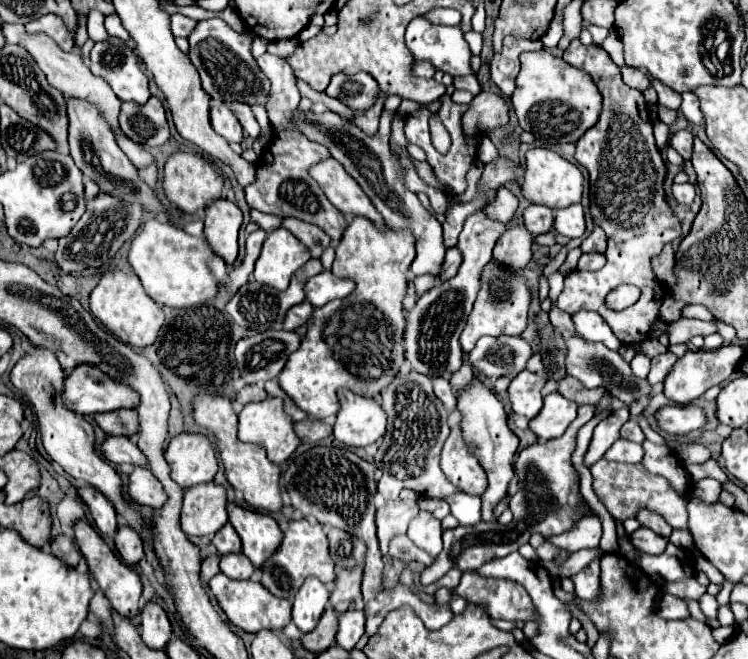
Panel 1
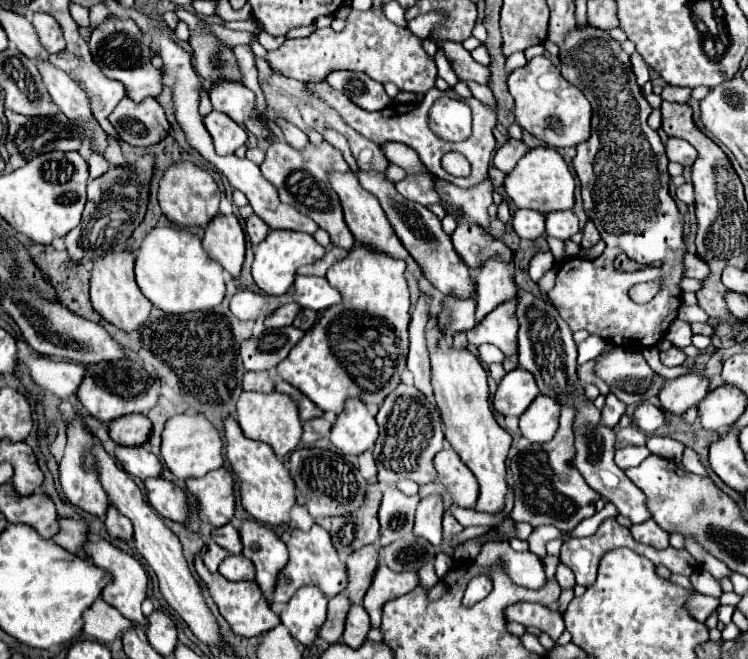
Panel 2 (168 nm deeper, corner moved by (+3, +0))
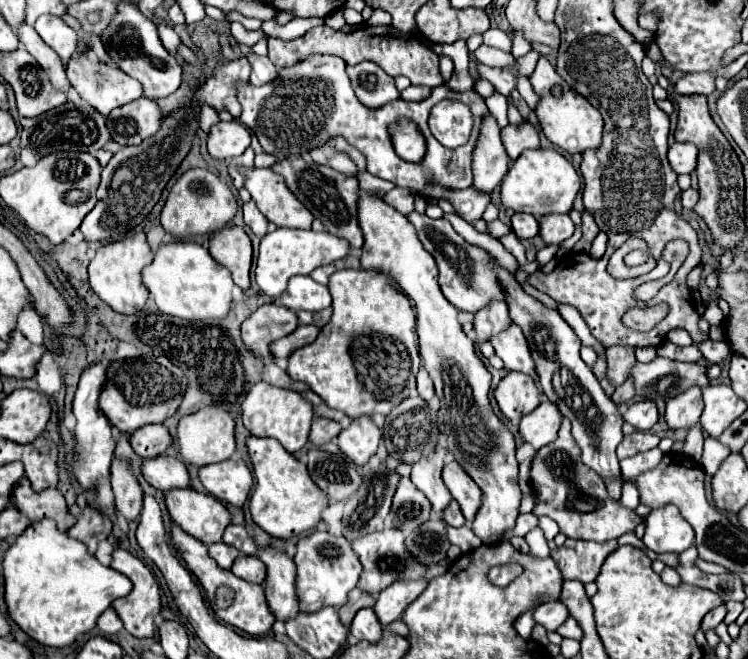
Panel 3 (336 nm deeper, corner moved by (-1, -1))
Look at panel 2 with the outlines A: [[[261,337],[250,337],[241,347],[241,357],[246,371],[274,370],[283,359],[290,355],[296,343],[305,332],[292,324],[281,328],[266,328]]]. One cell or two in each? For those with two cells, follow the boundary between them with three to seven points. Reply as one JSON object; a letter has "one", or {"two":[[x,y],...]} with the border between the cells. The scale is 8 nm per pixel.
{"A":"one"}

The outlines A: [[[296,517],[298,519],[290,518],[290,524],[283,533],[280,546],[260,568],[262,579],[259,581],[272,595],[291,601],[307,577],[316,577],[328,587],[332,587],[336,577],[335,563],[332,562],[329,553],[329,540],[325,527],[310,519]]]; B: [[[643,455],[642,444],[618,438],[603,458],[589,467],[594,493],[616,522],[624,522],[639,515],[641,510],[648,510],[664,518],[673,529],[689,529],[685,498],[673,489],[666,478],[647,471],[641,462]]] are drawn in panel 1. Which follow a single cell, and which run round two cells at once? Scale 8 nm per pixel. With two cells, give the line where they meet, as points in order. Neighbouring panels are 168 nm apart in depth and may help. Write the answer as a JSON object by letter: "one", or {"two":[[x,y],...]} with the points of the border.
{"A":"one","B":{"two":[[603,458],[619,462],[641,462]]}}

